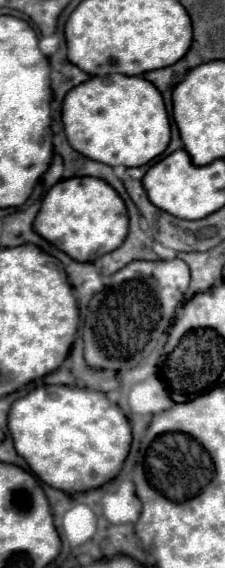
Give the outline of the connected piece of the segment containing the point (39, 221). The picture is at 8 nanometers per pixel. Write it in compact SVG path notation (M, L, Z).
M76 176L60 180L48 190L34 220L34 228L42 238L52 242L74 260L94 262L124 242L128 234L128 212L122 198L108 182L92 176Z

